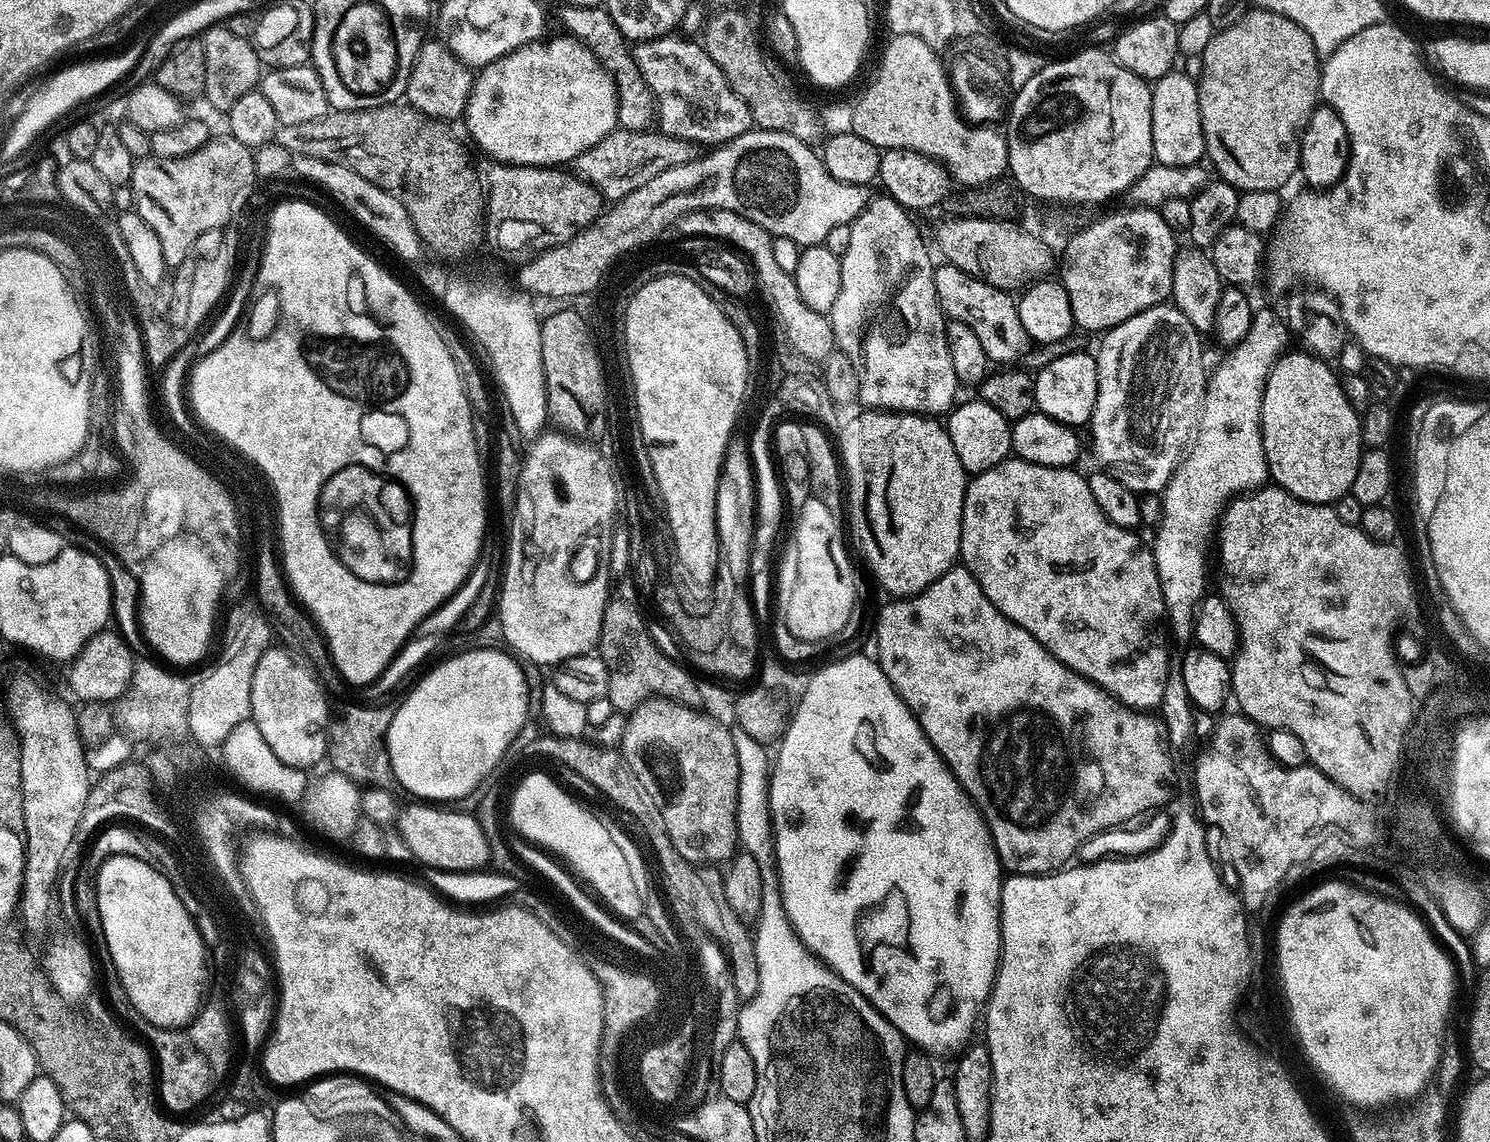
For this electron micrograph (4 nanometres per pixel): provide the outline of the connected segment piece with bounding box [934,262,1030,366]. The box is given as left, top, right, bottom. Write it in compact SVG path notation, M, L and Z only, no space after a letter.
M947 262L941 265L935 269L934 275L936 297L945 317L970 326L993 365L1015 365L1030 347L1026 326L1022 326L1022 318L1016 313L1016 300L1008 297L1011 295L1005 289L990 286L984 280L958 270L958 266Z

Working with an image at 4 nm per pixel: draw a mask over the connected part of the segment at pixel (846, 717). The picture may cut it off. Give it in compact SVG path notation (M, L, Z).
M871 655L868 656L848 656L845 660L836 660L833 664L828 664L825 668L820 668L812 676L812 681L808 684L808 689L800 696L800 701L796 704L796 713L791 713L782 735L779 737L778 745L780 749L774 752L774 763L771 765L768 777L768 804L769 817L772 820L773 850L776 852L777 878L780 881L781 900L784 903L784 912L788 915L788 921L792 928L800 936L800 941L812 952L813 956L832 969L839 979L845 980L854 990L858 990L872 1005L885 1016L888 1021L904 1035L905 1041L912 1040L917 1049L929 1054L936 1052L948 1052L951 1048L960 1050L973 1039L972 1027L977 1027L978 1017L982 1009L987 1005L988 995L992 992L992 984L996 981L996 970L1000 961L1000 885L1002 883L1002 869L1000 859L996 854L996 847L992 842L992 836L988 833L988 828L984 825L984 817L973 804L972 799L962 791L960 784L954 778L952 771L944 765L944 759L934 750L934 746L926 738L926 734L918 726L914 714L902 702L902 698L894 690L894 686L886 678L886 674L881 670L879 663Z

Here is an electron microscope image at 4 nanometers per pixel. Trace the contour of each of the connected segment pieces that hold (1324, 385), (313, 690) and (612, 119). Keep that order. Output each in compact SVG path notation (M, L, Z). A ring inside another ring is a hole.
M1307 350L1292 351L1285 351L1276 359L1264 383L1260 429L1268 474L1291 496L1297 496L1311 504L1332 506L1338 498L1351 493L1354 474L1358 474L1358 462L1362 455L1362 416L1354 410L1354 406L1350 406L1350 402L1346 402L1341 377L1334 368L1332 373L1332 368L1328 365L1331 363L1327 359L1313 356Z
M269 646L262 658L258 658L258 666L254 666L250 719L258 726L262 738L266 738L266 746L270 746L278 758L288 766L312 770L315 764L323 760L325 763L328 756L330 708L328 712L328 700L324 697L325 685L303 659L295 660L292 657L295 655L287 647L276 647Z
M567 34L559 35L560 36L554 37L553 40L545 39L543 42L522 46L518 50L514 50L494 62L485 64L483 68L479 69L472 86L472 94L468 99L468 111L464 113L462 120L463 123L468 123L468 132L472 135L473 142L476 143L486 155L493 156L491 158L493 161L502 164L519 164L526 168L564 166L560 164L571 165L578 158L578 154L590 150L590 146L602 142L602 138L606 138L606 134L610 134L617 128L616 86L613 84L612 79L608 77L602 65L596 61L594 54L590 54L590 50L585 44L580 43L579 40L575 40L574 37Z

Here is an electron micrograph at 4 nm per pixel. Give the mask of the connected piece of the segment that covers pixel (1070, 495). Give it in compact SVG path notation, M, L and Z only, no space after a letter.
M1009 458L990 470L975 473L968 481L968 489L964 495L959 559L963 567L971 572L978 586L982 586L982 594L986 594L986 598L990 598L990 602L994 602L994 606L1002 614L1006 614L1006 618L1022 626L1022 630L1029 632L1046 651L1054 654L1058 662L1062 662L1078 675L1085 676L1092 684L1098 685L1104 692L1109 692L1115 700L1121 700L1127 708L1159 709L1167 688L1170 671L1170 665L1168 665L1169 633L1166 631L1165 624L1164 595L1156 563L1152 557L1152 549L1136 537L1137 533L1133 529L1114 526L1114 522L1110 522L1106 514L1102 514L1098 502L1094 502L1094 494L1090 494L1087 475L1083 471L1081 473L1076 471L1075 467L1038 466L1034 462Z

